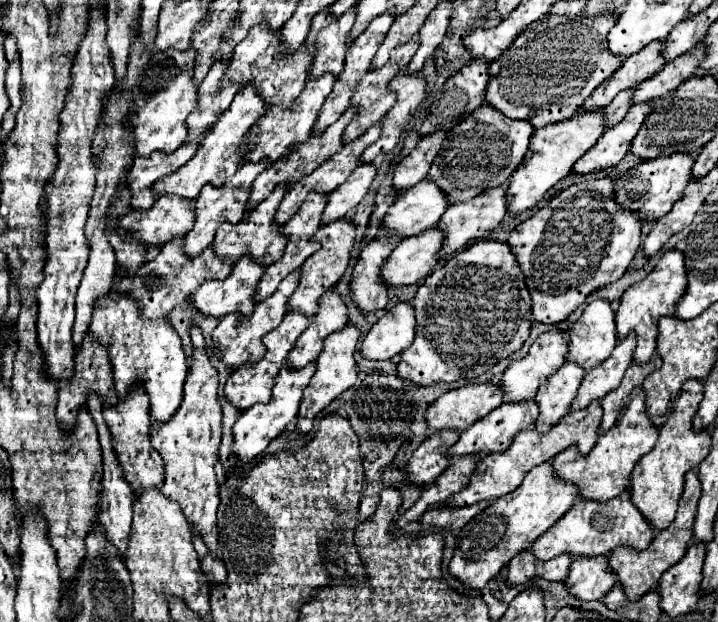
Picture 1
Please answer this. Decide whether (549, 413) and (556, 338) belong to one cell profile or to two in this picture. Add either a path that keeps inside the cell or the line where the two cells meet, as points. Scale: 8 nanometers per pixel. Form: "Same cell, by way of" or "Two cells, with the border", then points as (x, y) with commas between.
Two cells, with the border (535, 399), (536, 394), (540, 389), (540, 386), (542, 384), (545, 384), (567, 361)

